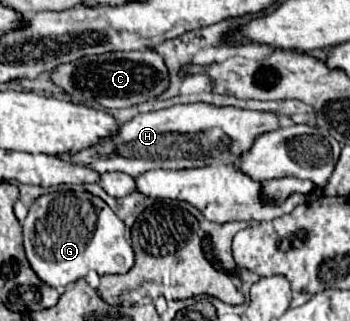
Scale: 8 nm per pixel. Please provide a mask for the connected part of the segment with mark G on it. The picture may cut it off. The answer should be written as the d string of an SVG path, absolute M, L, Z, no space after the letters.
M61 190L39 196L23 222L23 234L31 268L53 288L77 282L89 270L105 276L125 274L133 268L133 248L125 240L123 220L101 198L91 194L77 196L73 190Z

